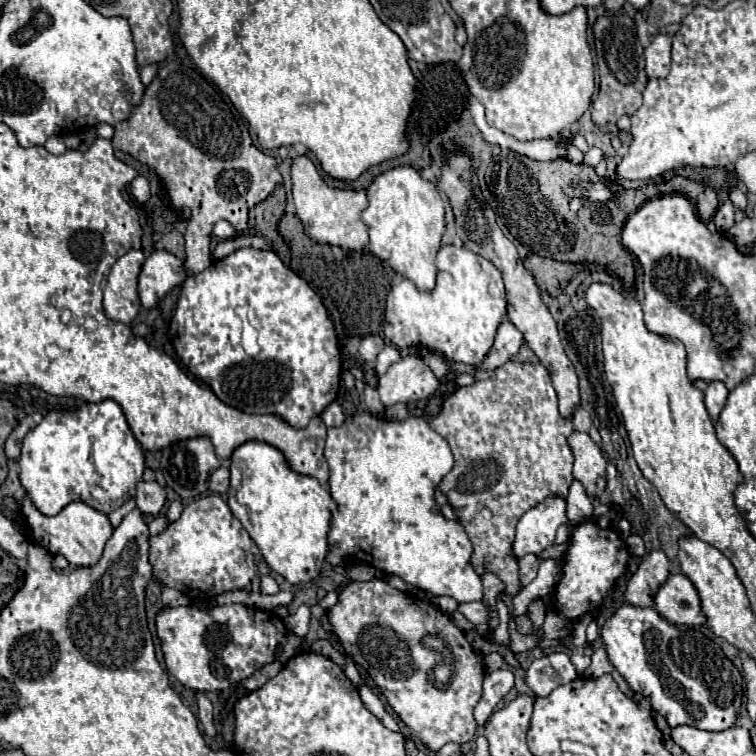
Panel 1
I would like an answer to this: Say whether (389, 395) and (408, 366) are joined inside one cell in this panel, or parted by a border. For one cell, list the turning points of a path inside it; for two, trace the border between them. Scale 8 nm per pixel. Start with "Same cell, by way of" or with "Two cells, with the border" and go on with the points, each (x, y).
Same cell, by way of (398, 381)

